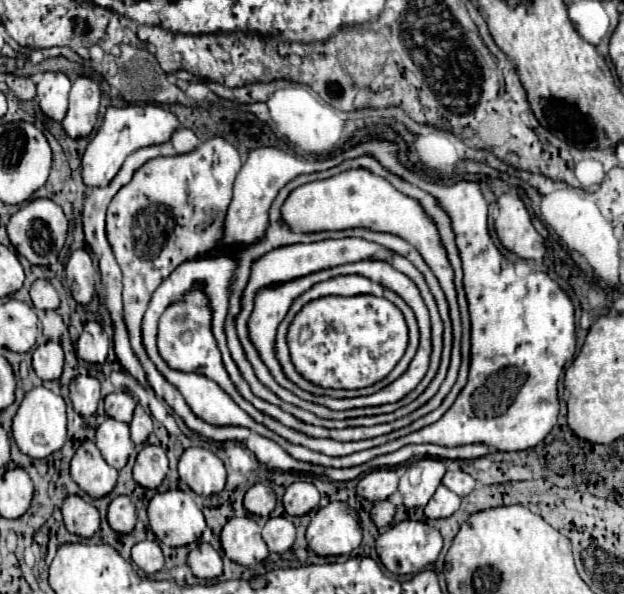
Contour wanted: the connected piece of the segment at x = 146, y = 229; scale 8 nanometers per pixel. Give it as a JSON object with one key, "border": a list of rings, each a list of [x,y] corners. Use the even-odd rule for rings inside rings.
{"border":[[[212,137],[204,143],[200,143],[196,149],[176,155],[176,157],[158,157],[140,167],[134,173],[134,179],[114,195],[108,215],[106,215],[106,235],[110,239],[110,245],[114,249],[114,255],[118,259],[118,265],[124,275],[124,319],[126,327],[130,331],[130,343],[134,347],[134,353],[138,355],[148,383],[152,385],[154,393],[162,397],[176,415],[182,417],[182,421],[196,433],[212,439],[212,441],[238,441],[244,443],[260,463],[266,463],[272,469],[280,471],[306,471],[316,475],[326,475],[334,481],[348,481],[356,479],[370,471],[370,467],[394,467],[400,463],[406,463],[412,457],[438,457],[438,459],[476,459],[488,455],[490,447],[484,443],[472,443],[472,445],[460,445],[460,447],[440,447],[440,445],[406,445],[394,453],[386,453],[380,457],[374,457],[372,461],[350,467],[350,469],[334,469],[334,467],[320,467],[312,463],[304,463],[288,455],[278,443],[246,429],[246,427],[220,427],[206,423],[204,419],[196,417],[180,391],[156,369],[156,365],[150,361],[144,345],[142,345],[142,317],[148,307],[148,301],[154,293],[154,289],[186,259],[192,259],[196,255],[202,255],[218,243],[222,237],[222,221],[228,209],[228,203],[232,199],[232,183],[236,173],[240,171],[240,155],[234,145],[224,141],[222,137]]]}

